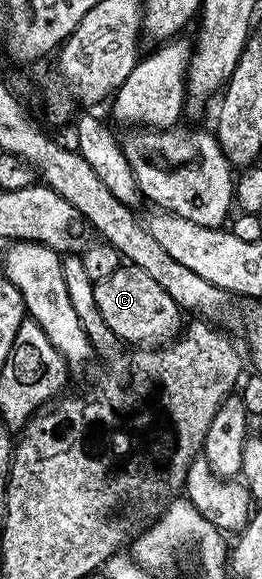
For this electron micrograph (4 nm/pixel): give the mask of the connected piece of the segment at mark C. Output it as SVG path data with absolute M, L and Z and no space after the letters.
M121 264L120 269L110 275L110 279L96 282L94 303L98 303L98 311L102 311L106 327L110 327L114 335L132 347L167 345L182 329L180 306L174 303L174 299L170 299L170 295L166 295L166 291L162 291L151 275L146 275L146 271L137 265Z

